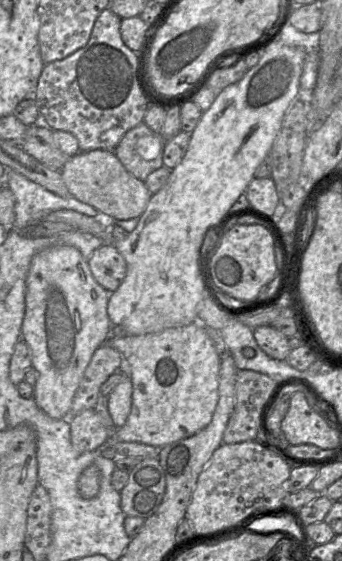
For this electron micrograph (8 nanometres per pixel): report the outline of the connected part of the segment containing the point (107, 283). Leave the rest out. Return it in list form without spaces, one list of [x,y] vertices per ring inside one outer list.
[[[104,243],[98,247],[88,259],[88,265],[94,279],[109,294],[113,293],[126,277],[126,261],[112,243]]]

